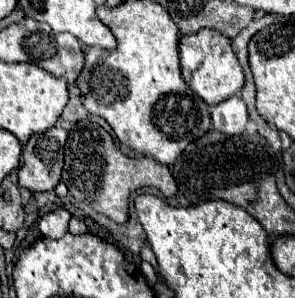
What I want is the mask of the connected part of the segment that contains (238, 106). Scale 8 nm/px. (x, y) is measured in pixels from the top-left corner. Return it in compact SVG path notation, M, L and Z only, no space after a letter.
M233 95L211 107L211 125L225 135L241 135L247 123L247 107L239 95Z

